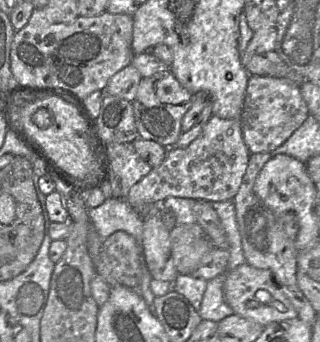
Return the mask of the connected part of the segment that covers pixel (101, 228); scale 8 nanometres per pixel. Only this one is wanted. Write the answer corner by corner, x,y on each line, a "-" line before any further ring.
109,198
100,206
88,210
90,225
102,240
116,231
124,231
131,235
140,245
143,235
144,220
137,214
125,199

